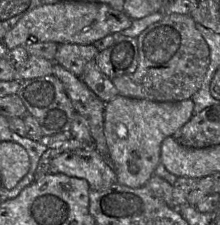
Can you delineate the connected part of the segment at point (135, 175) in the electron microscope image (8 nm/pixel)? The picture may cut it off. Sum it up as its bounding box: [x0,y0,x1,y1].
[104,94,193,188]

